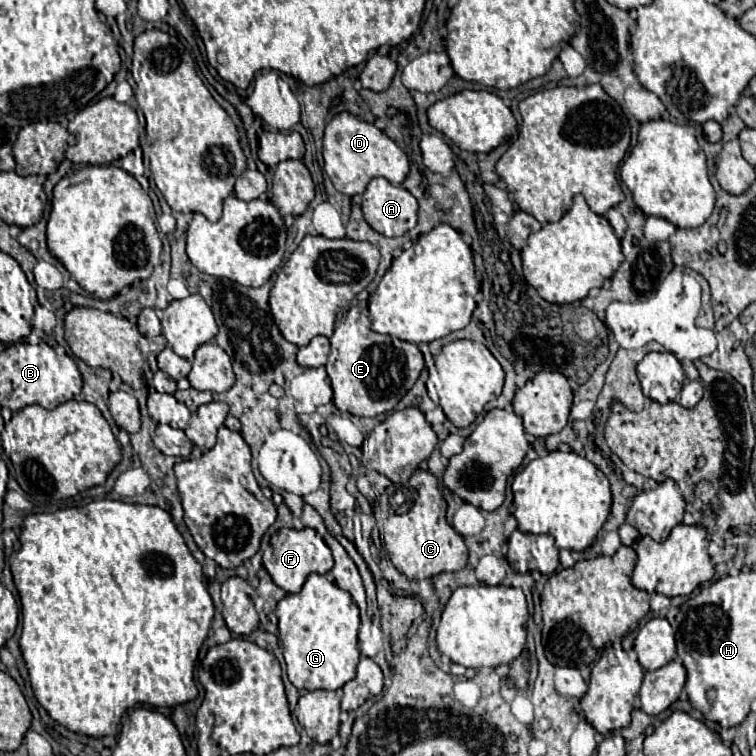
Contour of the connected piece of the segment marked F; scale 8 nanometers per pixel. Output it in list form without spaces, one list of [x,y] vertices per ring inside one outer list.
[[[304,527],[304,529],[280,529],[272,535],[270,547],[264,551],[264,567],[270,573],[272,581],[282,587],[286,593],[298,593],[310,573],[326,575],[334,565],[332,551],[324,543],[324,539],[318,535],[316,529]]]

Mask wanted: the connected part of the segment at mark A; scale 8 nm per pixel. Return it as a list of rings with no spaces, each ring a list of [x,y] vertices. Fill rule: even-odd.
[[[376,177],[362,195],[362,213],[378,233],[400,237],[416,225],[418,201],[402,185],[392,185],[384,177]]]

